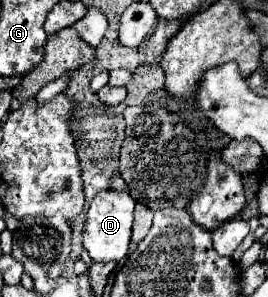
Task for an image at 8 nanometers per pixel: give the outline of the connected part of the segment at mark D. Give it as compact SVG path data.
M105 189L95 195L87 211L85 231L83 231L83 247L89 251L89 257L93 261L119 261L125 257L131 237L133 209L135 209L135 201L129 195L129 191Z

